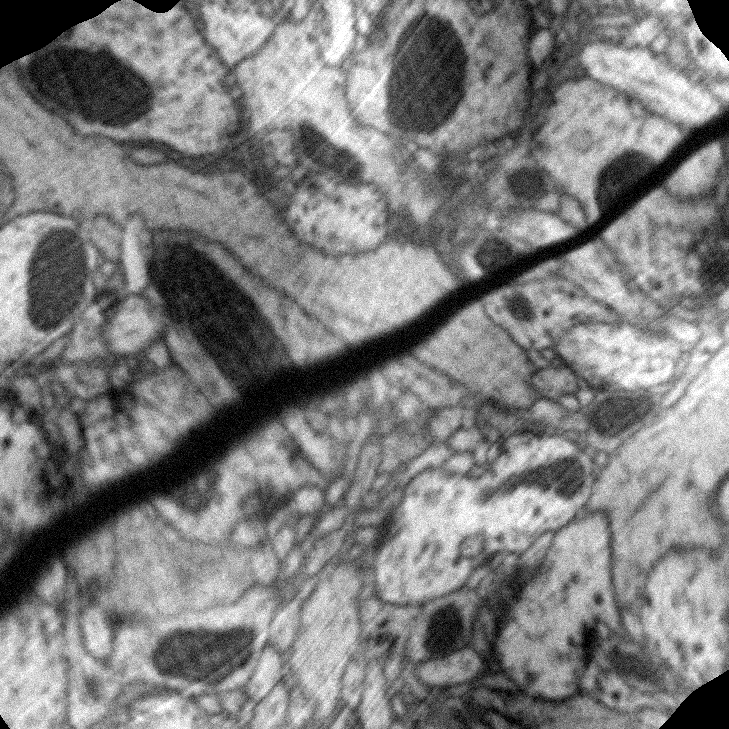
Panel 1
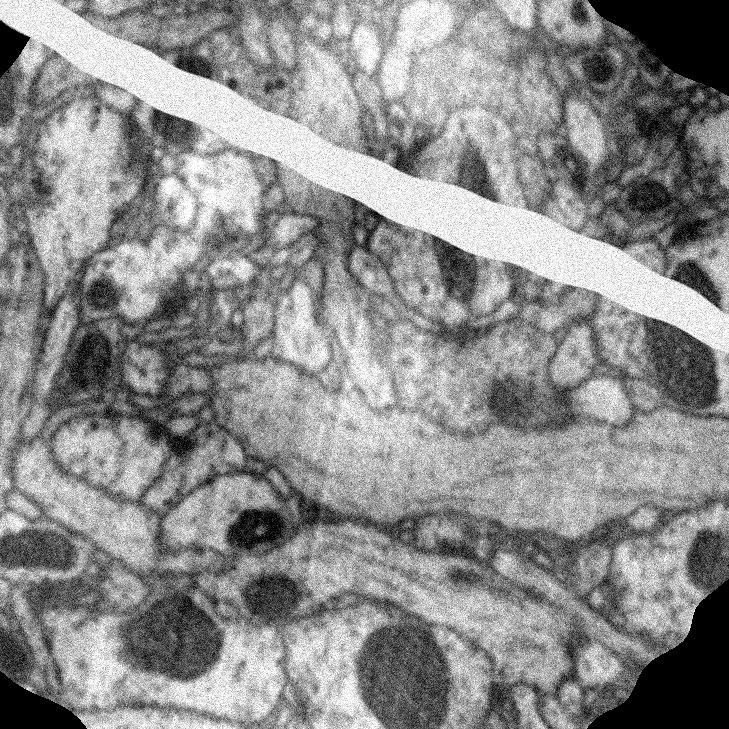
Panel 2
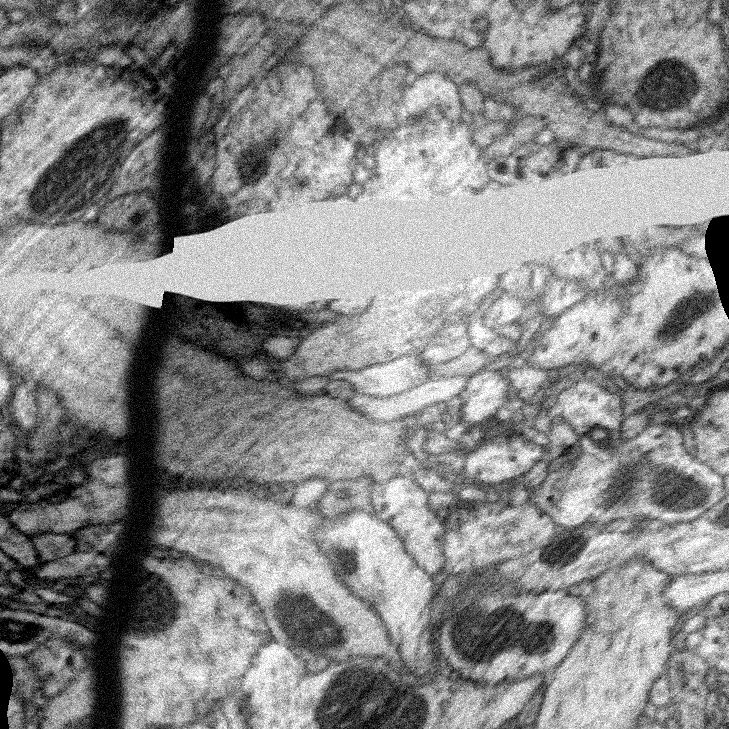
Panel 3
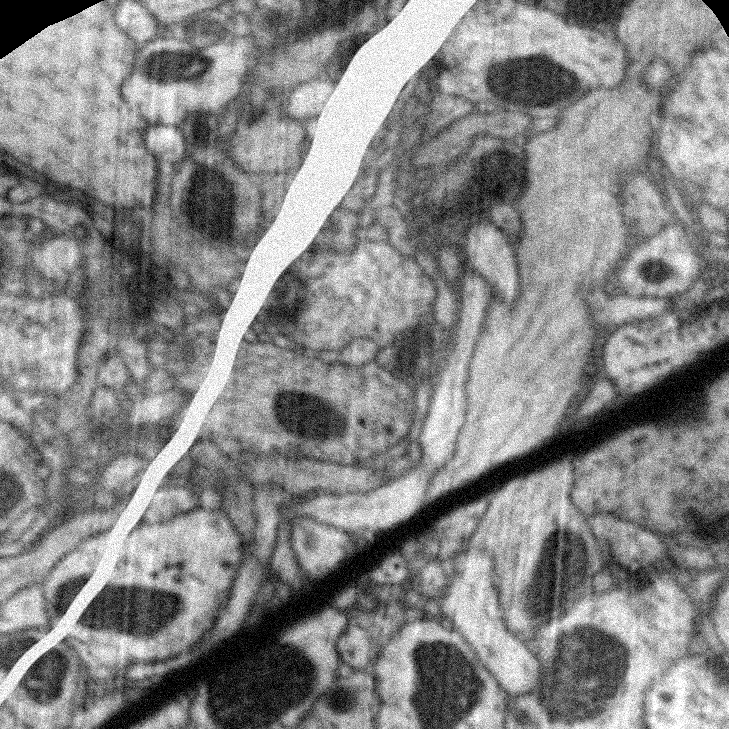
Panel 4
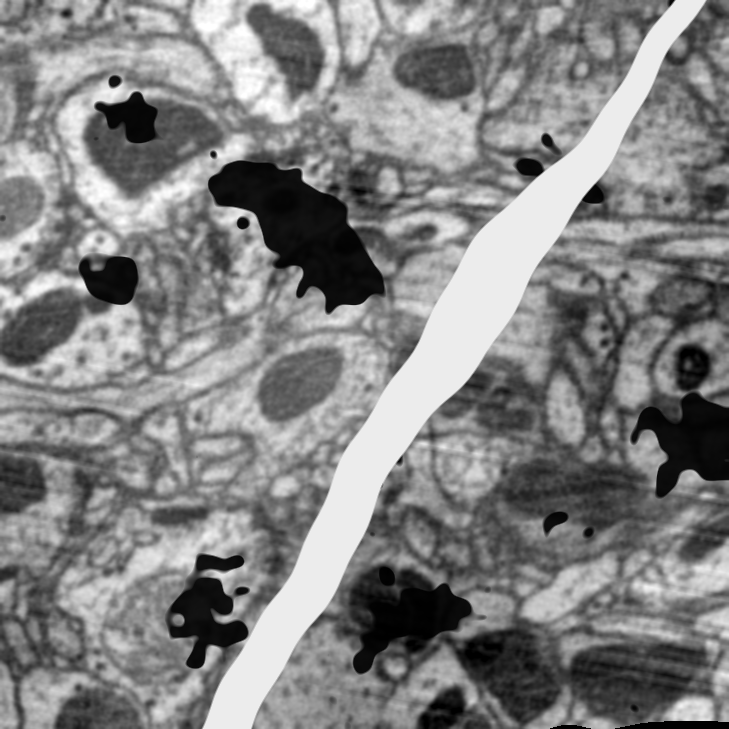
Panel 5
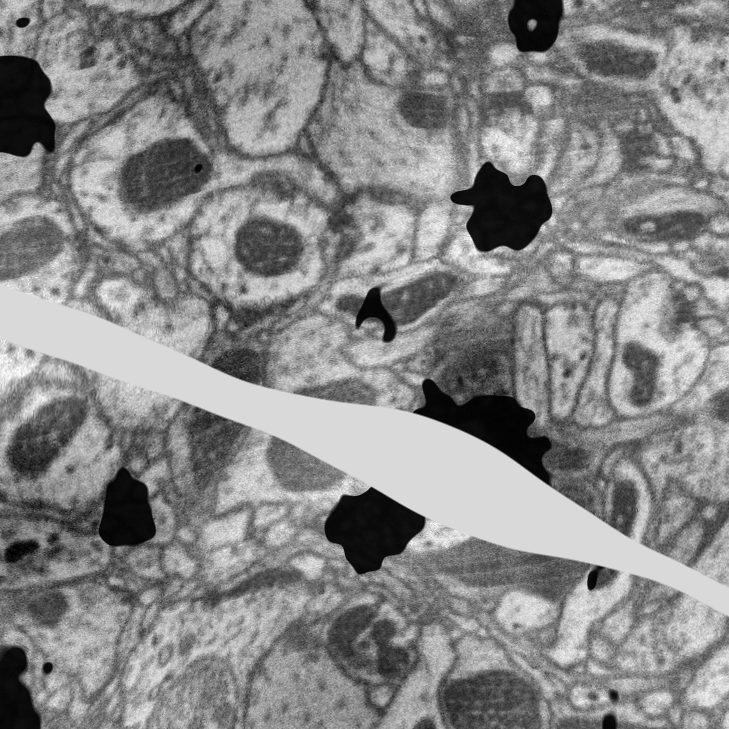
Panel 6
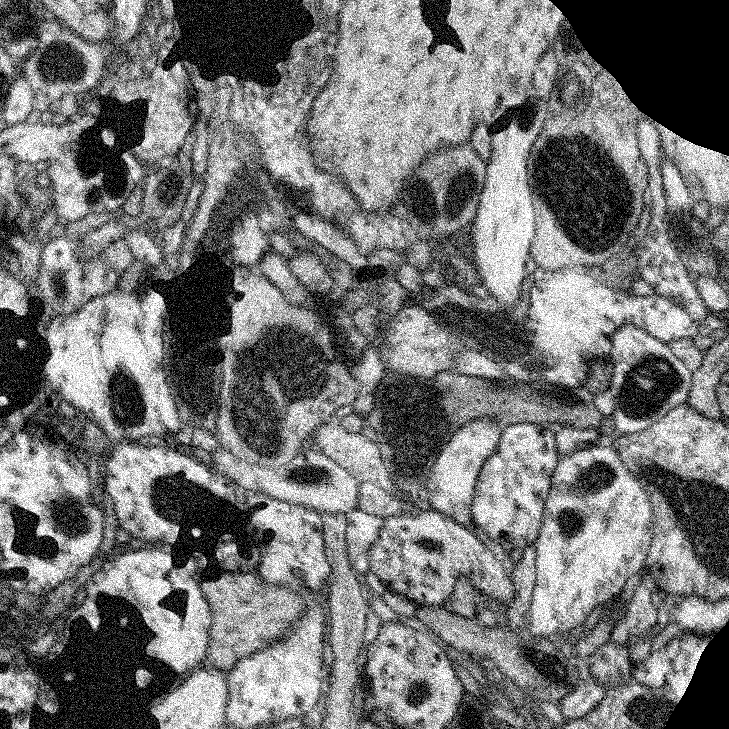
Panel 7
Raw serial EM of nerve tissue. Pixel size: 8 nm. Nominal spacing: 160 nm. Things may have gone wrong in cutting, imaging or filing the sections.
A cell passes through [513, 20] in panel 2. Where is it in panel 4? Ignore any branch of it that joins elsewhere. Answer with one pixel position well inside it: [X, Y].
[167, 143]

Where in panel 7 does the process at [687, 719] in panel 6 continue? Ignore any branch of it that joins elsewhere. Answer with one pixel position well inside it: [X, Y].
[723, 355]

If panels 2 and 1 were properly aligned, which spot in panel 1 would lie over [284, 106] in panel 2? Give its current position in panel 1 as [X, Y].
[369, 597]

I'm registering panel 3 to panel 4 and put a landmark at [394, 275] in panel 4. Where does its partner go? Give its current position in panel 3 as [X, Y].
[227, 187]

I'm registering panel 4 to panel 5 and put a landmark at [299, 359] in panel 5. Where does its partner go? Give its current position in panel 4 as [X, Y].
[336, 443]

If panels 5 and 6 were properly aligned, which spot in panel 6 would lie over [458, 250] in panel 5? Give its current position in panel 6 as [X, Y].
[490, 293]

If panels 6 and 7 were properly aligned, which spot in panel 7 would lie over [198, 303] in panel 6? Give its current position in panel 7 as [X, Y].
[136, 419]

